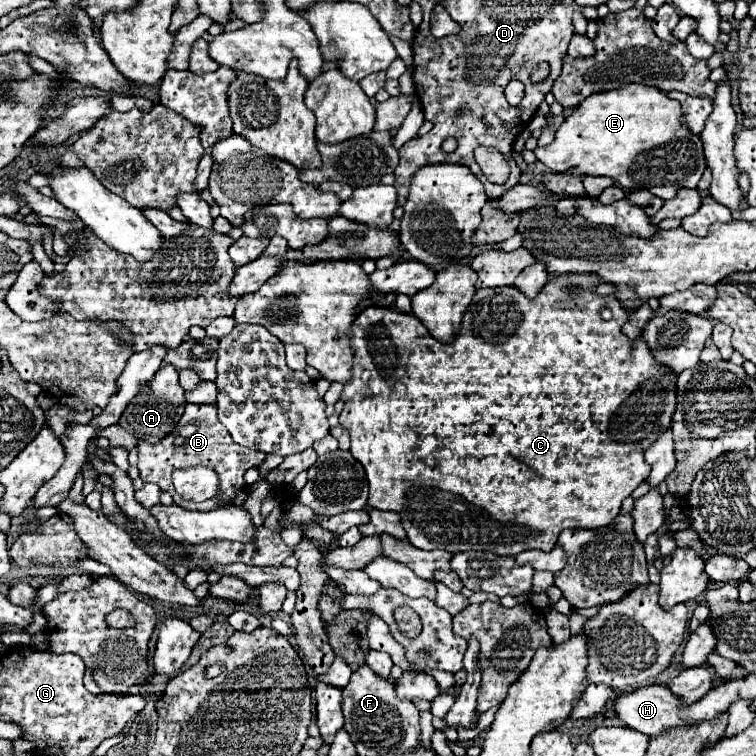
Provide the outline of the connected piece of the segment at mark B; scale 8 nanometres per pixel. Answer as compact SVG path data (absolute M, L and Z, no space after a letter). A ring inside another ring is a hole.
M187 403L183 417L179 419L177 427L167 437L163 437L159 443L153 443L153 445L139 443L137 449L139 449L139 471L141 471L143 483L159 485L161 491L167 491L173 495L173 501L179 507L191 509L191 511L211 511L215 507L233 505L237 493L247 489L247 485L243 481L245 471L261 465L267 457L261 451L245 449L245 447L239 447L237 443L233 443L227 429L217 419L215 405L193 405L193 403ZM197 465L205 465L219 475L219 495L211 497L205 503L187 503L175 493L173 483L171 483L171 473L173 473L173 469L187 469L187 467L197 467Z

